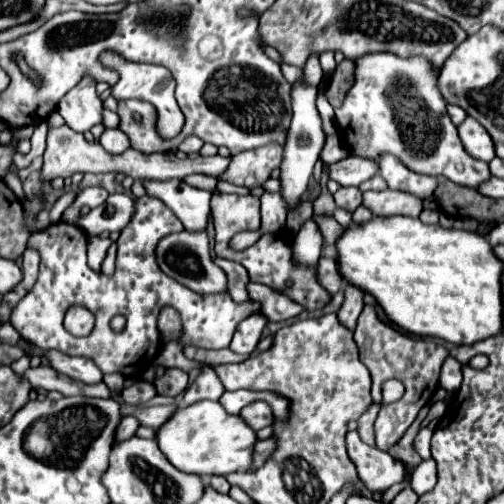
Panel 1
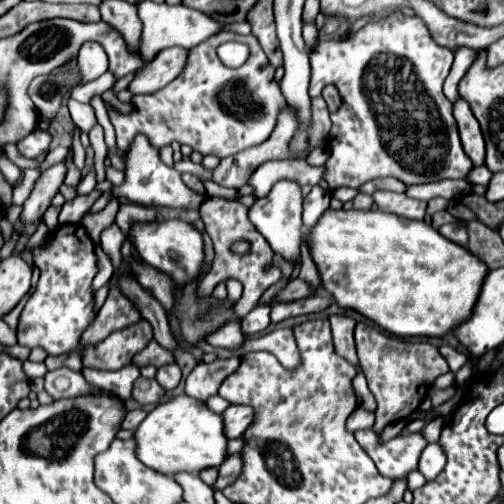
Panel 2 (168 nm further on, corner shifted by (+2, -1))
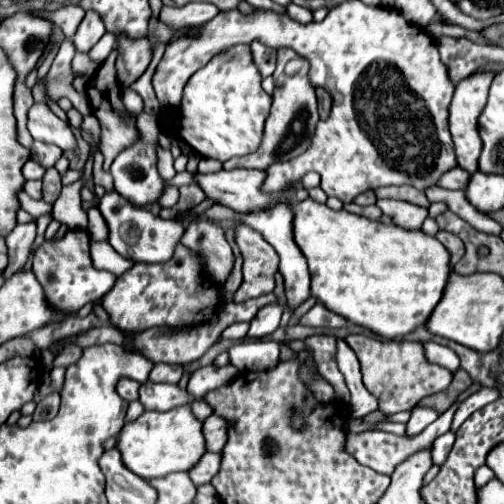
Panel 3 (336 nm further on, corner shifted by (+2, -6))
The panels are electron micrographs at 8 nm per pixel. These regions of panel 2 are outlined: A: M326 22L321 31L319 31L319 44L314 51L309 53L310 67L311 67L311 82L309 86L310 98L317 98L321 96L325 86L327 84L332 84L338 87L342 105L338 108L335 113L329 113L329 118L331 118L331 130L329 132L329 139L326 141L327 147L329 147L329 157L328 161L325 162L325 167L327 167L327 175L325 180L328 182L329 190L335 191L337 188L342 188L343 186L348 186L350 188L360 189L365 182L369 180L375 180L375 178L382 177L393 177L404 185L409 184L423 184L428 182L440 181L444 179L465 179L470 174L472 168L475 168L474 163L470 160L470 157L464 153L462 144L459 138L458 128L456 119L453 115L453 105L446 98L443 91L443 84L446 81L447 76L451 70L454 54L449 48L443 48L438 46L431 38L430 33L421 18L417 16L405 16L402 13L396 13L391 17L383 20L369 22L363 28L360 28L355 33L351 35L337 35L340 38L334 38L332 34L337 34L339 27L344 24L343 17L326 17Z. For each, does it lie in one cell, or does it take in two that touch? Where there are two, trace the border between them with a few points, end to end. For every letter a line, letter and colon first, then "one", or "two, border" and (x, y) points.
A: one

